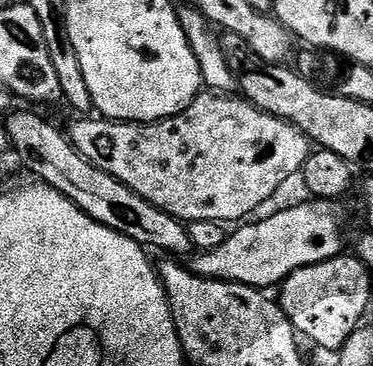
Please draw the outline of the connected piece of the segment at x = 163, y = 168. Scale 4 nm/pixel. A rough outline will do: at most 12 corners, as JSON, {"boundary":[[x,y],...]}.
{"boundary":[[245,97],[145,124],[82,116],[80,156],[148,204],[257,210],[312,153]]}

